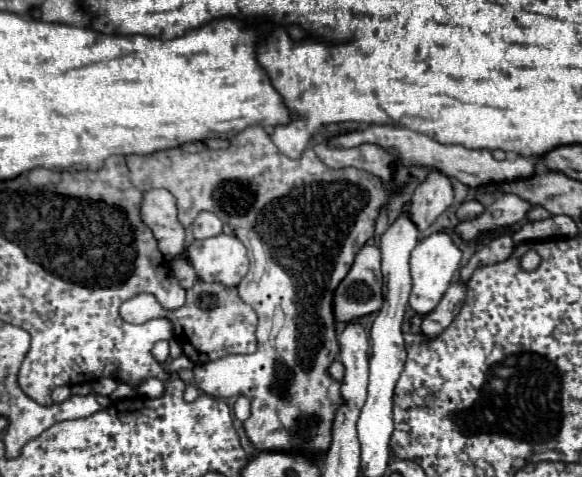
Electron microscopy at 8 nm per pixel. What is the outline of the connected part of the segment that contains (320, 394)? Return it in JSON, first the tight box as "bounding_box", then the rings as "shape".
{"bounding_box":[127,125,389,459],"shape":[[[255,125],[255,127],[247,127],[245,131],[241,131],[239,135],[235,135],[231,139],[231,147],[229,149],[219,149],[219,151],[201,151],[201,153],[185,153],[181,149],[171,149],[171,151],[159,151],[155,155],[127,155],[127,169],[129,169],[129,179],[137,189],[155,189],[155,187],[163,187],[167,191],[171,191],[177,199],[177,209],[179,209],[179,221],[189,227],[193,223],[193,219],[197,217],[199,211],[211,211],[215,215],[219,215],[219,219],[223,219],[225,225],[229,225],[235,235],[241,239],[241,243],[247,247],[247,255],[251,261],[249,273],[243,277],[243,281],[237,287],[239,297],[249,303],[257,315],[259,315],[259,327],[257,327],[257,341],[259,347],[255,353],[251,355],[239,355],[239,357],[231,357],[225,355],[223,359],[215,359],[215,361],[207,361],[203,365],[197,365],[193,369],[195,373],[195,383],[197,387],[211,395],[211,397],[239,397],[245,395],[251,399],[251,417],[243,423],[243,429],[249,437],[249,441],[253,443],[253,447],[257,451],[283,451],[283,453],[291,453],[291,455],[305,455],[309,459],[321,459],[329,445],[331,445],[331,425],[335,419],[335,411],[339,409],[339,405],[343,403],[341,397],[341,383],[335,381],[329,373],[327,367],[337,359],[339,355],[339,343],[337,343],[337,325],[335,325],[335,315],[333,315],[333,293],[337,289],[337,285],[343,281],[343,277],[347,275],[347,271],[353,265],[353,259],[357,255],[357,251],[367,243],[367,239],[373,237],[373,227],[375,227],[375,219],[379,215],[379,209],[383,207],[383,203],[389,199],[389,193],[385,191],[381,179],[377,179],[375,175],[363,171],[363,169],[331,169],[327,167],[323,161],[319,161],[319,157],[315,155],[315,151],[309,147],[305,149],[301,159],[287,159],[285,155],[279,153],[279,149],[275,147],[275,143],[271,141],[271,135],[267,131],[263,131],[263,127]]]}

